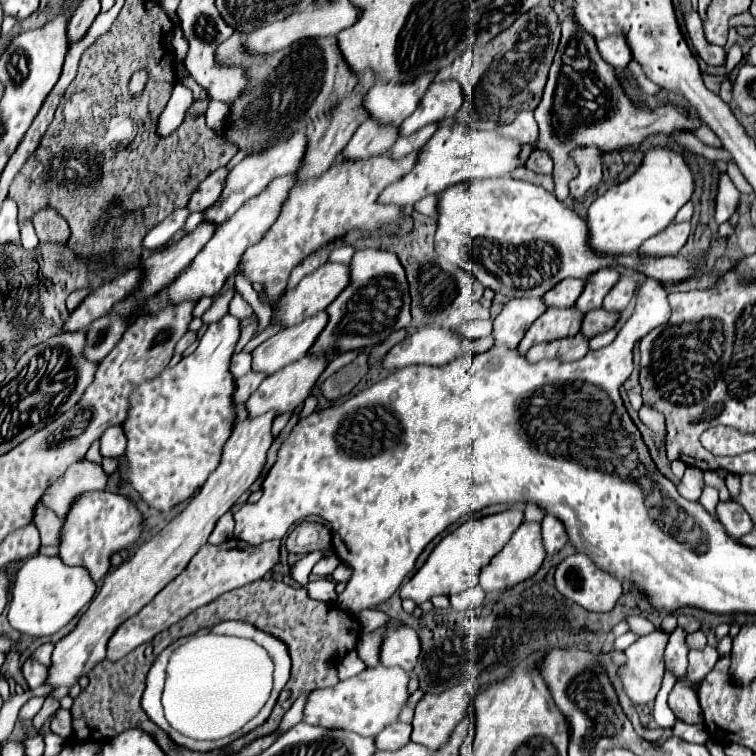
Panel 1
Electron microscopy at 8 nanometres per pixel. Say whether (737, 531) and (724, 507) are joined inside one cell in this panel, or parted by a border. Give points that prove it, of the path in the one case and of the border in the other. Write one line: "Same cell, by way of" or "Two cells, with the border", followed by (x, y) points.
Same cell, by way of (736, 531)

